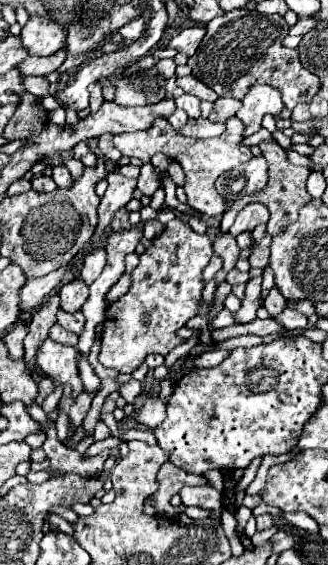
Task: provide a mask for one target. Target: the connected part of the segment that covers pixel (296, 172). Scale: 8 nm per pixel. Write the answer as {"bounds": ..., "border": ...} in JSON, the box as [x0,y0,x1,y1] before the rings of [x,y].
{"bounds":[220,143,312,237],"border":[[[260,143],[260,149],[262,149],[262,155],[264,159],[268,161],[268,185],[264,191],[256,193],[256,195],[250,195],[250,197],[244,197],[244,199],[238,199],[224,215],[222,215],[222,223],[220,223],[220,231],[222,233],[228,233],[228,229],[232,227],[234,223],[234,217],[238,215],[238,211],[246,205],[246,203],[262,203],[268,207],[270,211],[270,221],[268,221],[268,235],[274,237],[274,235],[280,235],[282,233],[282,227],[288,227],[290,223],[294,223],[294,219],[298,219],[298,211],[312,201],[312,197],[308,195],[306,191],[306,179],[310,175],[310,169],[308,167],[296,167],[296,165],[290,165],[288,159],[286,159],[286,153],[284,149],[278,145],[278,143]]]}

